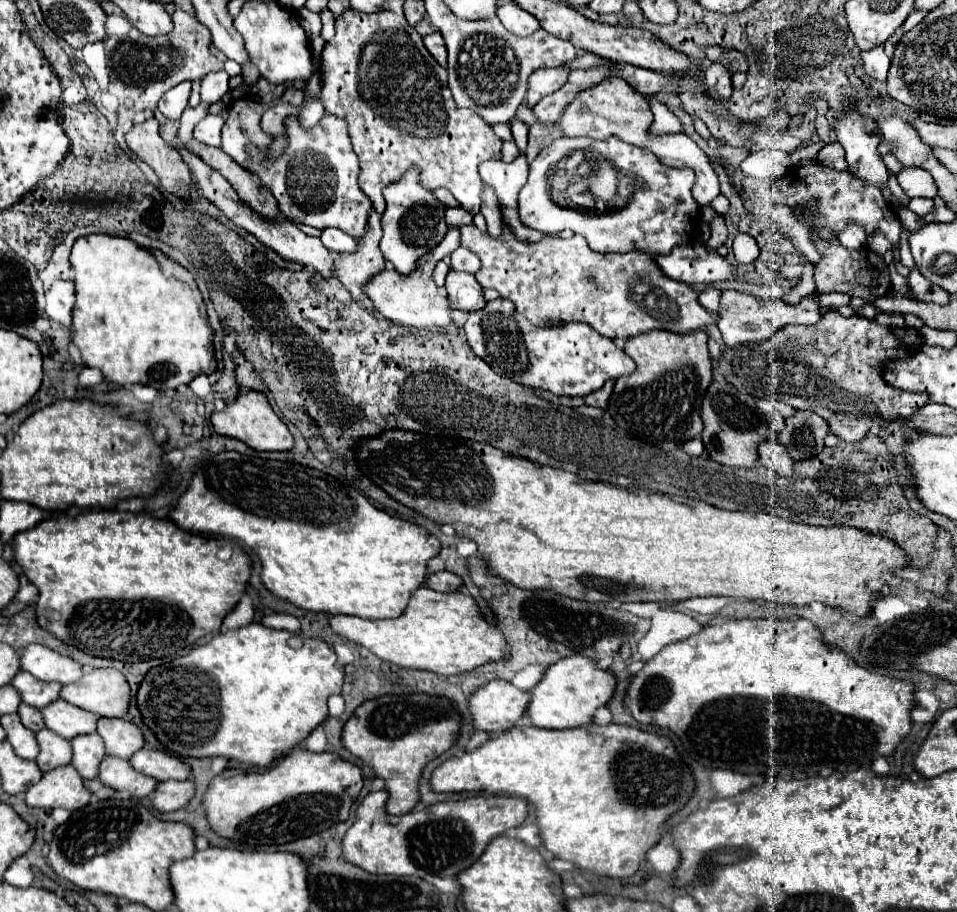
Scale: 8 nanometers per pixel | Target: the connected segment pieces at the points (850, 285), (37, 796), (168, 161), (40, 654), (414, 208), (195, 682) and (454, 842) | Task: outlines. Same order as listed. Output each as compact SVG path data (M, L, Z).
M815 236L811 240L813 240L815 248L821 250L821 256L823 256L821 262L815 266L815 286L817 286L819 294L845 292L851 298L863 298L867 302L873 302L891 290L891 274L889 274L889 266L885 264L883 256L871 252L869 248L849 250L849 248L841 246L837 238Z
M67 764L43 774L25 794L25 802L35 808L67 808L79 810L89 804L91 792L85 788L77 770Z
M155 118L133 126L125 140L127 146L155 170L161 186L167 192L189 198L189 194L195 190L191 172L181 154L159 136L159 122Z
M31 644L21 650L21 666L43 682L71 684L83 676L81 664L41 644Z
M413 166L397 182L391 182L389 186L383 188L387 208L381 216L381 226L383 226L381 252L383 252L385 260L391 262L395 266L395 270L401 274L411 274L415 270L417 260L425 252L433 250L447 234L447 224L445 224L447 206L441 204L431 190L421 186L419 172L421 170L417 166Z
M253 622L217 634L211 642L193 648L187 656L163 664L161 670L151 670L137 692L137 706L145 724L155 732L167 752L181 758L225 756L237 762L269 766L273 760L287 756L291 748L299 746L329 716L327 698L341 694L345 684L345 666L337 660L331 644L321 638L305 638L303 648L293 650L287 644L291 636L293 632L273 630Z
M387 790L369 792L357 808L355 824L343 838L347 862L371 874L395 876L457 876L485 852L487 844L505 830L521 826L529 814L527 802L513 796L473 796L455 802L439 802L425 810L391 816L385 810Z

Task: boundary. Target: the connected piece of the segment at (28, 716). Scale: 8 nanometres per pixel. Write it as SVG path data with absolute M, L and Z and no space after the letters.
M23 702L19 706L19 714L21 714L21 722L25 726L29 726L29 730L37 732L37 730L45 728L45 720L43 720L43 714L41 714L39 708L33 708L33 706L29 706L29 704Z

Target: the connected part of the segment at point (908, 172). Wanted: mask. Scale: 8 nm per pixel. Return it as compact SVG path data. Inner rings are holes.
M903 168L897 174L897 180L909 198L935 198L935 194L937 194L933 176L927 170Z

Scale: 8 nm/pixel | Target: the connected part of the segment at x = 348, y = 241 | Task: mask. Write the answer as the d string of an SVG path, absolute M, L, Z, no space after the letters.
M323 228L321 242L331 252L353 252L357 248L357 242L349 234L345 234L337 228Z

